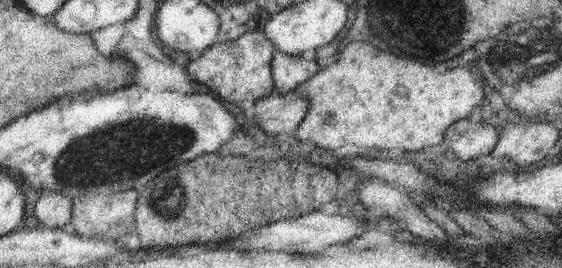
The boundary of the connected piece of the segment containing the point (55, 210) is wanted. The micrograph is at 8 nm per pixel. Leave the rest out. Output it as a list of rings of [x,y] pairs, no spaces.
[[[43,191],[36,202],[35,217],[39,226],[48,229],[63,229],[72,224],[73,200],[60,193]]]

